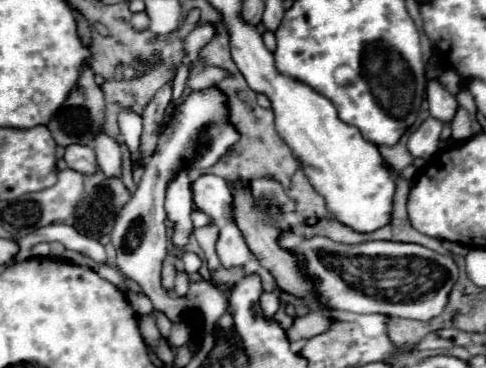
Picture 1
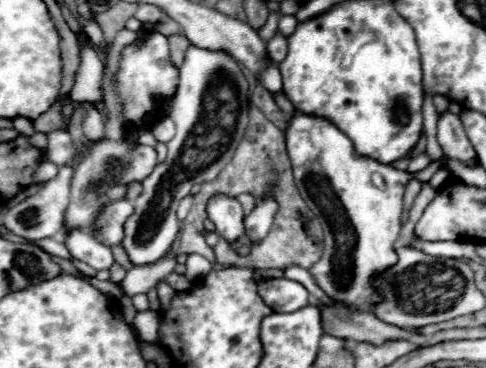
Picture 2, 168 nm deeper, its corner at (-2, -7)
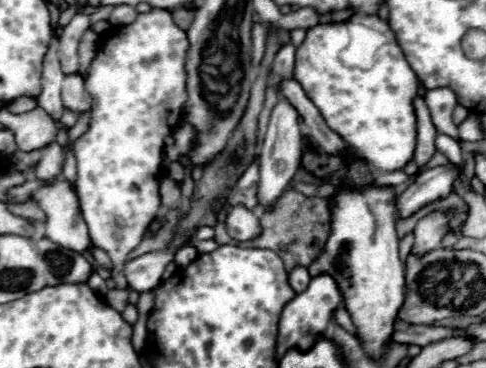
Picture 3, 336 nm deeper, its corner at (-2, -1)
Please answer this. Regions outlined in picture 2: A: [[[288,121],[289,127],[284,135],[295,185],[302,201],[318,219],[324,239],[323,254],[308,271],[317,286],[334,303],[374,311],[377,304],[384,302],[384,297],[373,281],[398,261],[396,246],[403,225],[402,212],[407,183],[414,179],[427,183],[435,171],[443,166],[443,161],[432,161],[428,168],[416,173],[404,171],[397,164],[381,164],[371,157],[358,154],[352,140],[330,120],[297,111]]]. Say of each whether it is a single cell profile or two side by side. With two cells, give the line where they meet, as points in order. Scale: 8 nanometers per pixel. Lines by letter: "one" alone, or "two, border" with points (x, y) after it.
A: one

